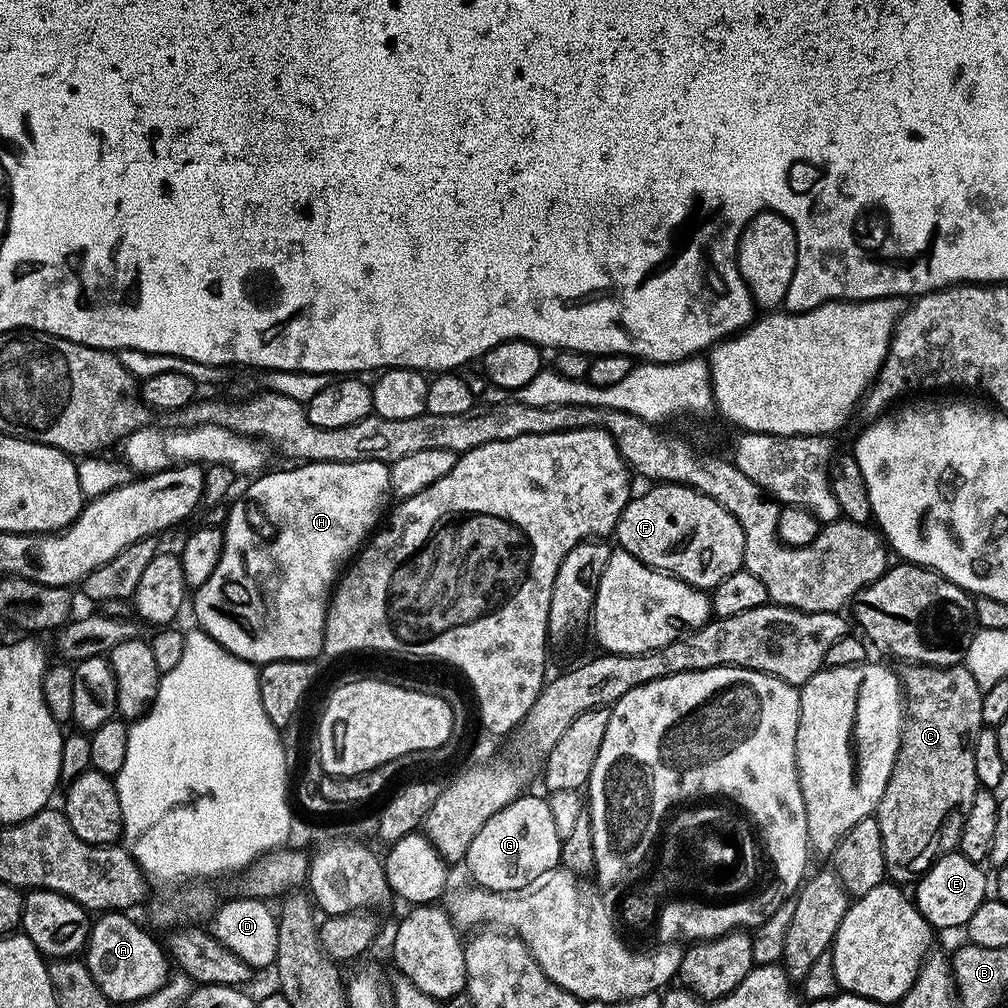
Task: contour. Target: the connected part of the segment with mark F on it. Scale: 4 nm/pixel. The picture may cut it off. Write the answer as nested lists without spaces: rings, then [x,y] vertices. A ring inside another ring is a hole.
[[[656,482],[649,488],[652,489],[641,496],[633,495],[622,510],[614,533],[614,539],[617,540],[615,543],[619,547],[634,554],[634,558],[638,558],[646,566],[667,572],[701,590],[716,588],[718,582],[744,568],[746,538],[742,534],[742,526],[738,526],[738,518],[734,518],[734,514],[730,514],[726,506],[687,484]]]

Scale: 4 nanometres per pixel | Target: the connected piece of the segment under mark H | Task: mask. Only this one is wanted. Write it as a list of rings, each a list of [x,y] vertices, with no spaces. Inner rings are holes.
[[[377,460],[353,464],[304,462],[288,467],[292,468],[257,475],[244,497],[233,502],[228,521],[222,524],[224,545],[218,566],[201,588],[195,589],[191,601],[200,623],[197,625],[205,634],[230,654],[257,666],[279,660],[315,661],[316,655],[323,653],[324,623],[338,573],[377,531],[385,515],[384,503],[390,500],[389,465]]]

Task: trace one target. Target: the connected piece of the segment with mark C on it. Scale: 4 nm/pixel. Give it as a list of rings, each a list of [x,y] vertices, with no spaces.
[[[963,663],[954,665],[953,668],[931,668],[925,664],[908,664],[905,672],[899,673],[902,685],[902,696],[906,701],[906,719],[904,721],[904,739],[902,741],[902,751],[898,757],[899,763],[904,764],[904,772],[908,775],[908,780],[899,780],[893,778],[889,780],[886,790],[882,794],[880,804],[874,813],[874,819],[878,822],[880,833],[882,834],[882,846],[884,847],[885,865],[900,868],[903,864],[908,864],[911,860],[916,860],[928,847],[932,844],[932,839],[936,836],[936,831],[944,824],[944,819],[955,810],[956,807],[967,806],[972,803],[978,795],[978,785],[976,783],[976,775],[974,774],[974,738],[978,738],[981,728],[985,727],[982,722],[982,698],[984,693],[978,686],[978,682],[974,682],[974,674],[970,674],[970,670]]]

